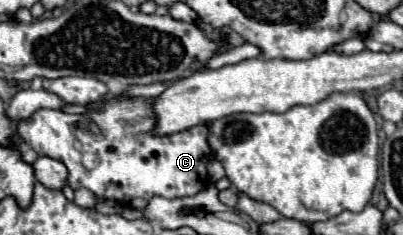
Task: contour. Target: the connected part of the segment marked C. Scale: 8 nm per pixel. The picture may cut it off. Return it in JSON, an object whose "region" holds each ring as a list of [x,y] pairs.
{"region":[[[111,99],[101,113],[85,115],[67,115],[63,111],[39,109],[29,119],[17,123],[17,131],[27,145],[31,145],[37,155],[47,155],[65,163],[69,177],[67,183],[73,189],[85,187],[93,191],[99,199],[117,199],[127,207],[143,209],[147,199],[153,195],[173,199],[195,195],[205,187],[207,181],[207,161],[211,161],[211,149],[207,145],[207,127],[191,127],[191,131],[183,131],[183,135],[167,135],[167,139],[155,139],[151,135],[151,115],[147,115],[147,107],[143,107],[143,99]]]}

